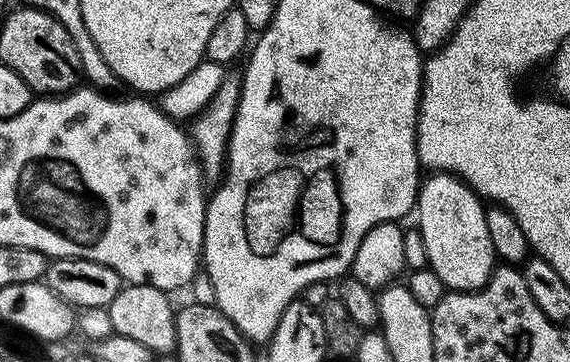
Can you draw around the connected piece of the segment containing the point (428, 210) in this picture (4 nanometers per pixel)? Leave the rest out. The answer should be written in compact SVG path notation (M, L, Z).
M431 173L422 180L417 200L417 226L421 237L425 237L427 265L446 285L448 291L480 291L489 281L497 266L493 240L489 237L489 225L485 225L485 203L454 173Z

